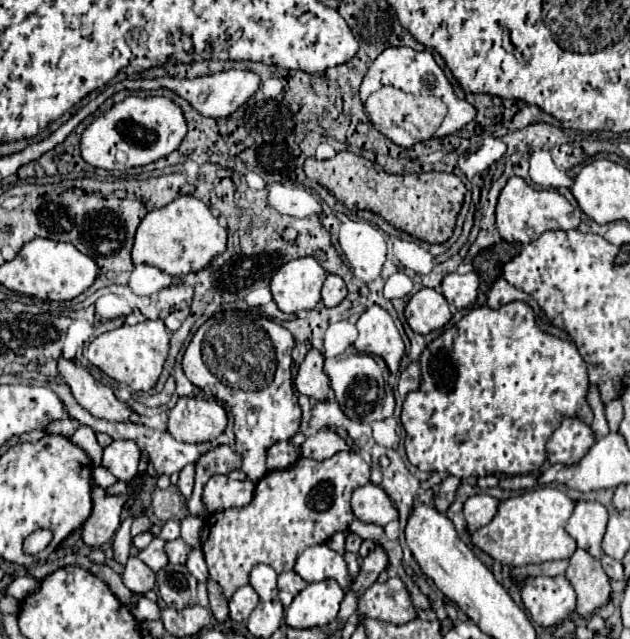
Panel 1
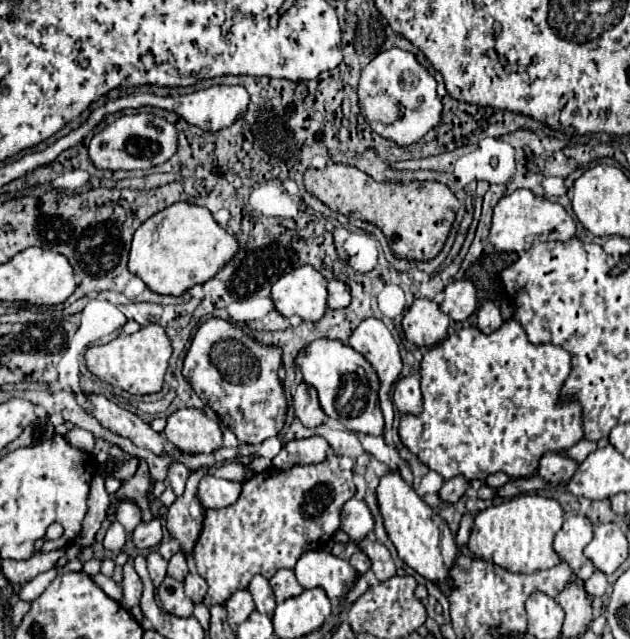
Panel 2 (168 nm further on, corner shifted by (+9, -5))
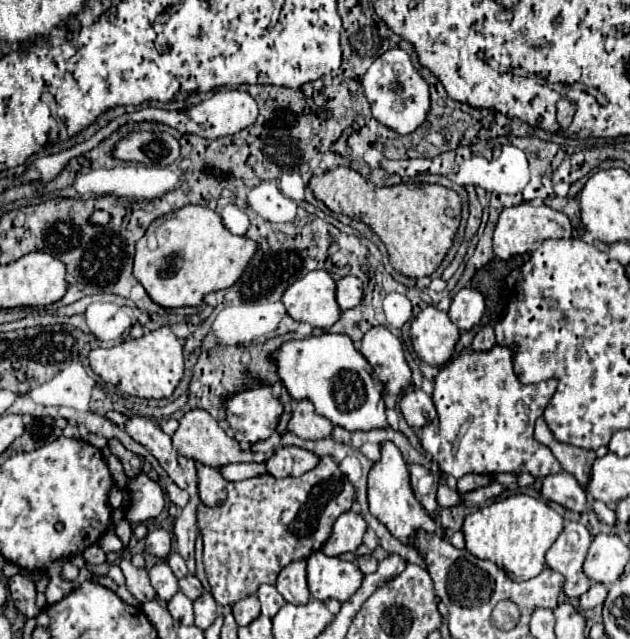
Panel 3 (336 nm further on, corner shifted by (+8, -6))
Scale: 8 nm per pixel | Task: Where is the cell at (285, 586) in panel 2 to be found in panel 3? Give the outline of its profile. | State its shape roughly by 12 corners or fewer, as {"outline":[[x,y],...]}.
{"outline":[[306,560],[288,564],[276,582],[290,604],[306,604]]}

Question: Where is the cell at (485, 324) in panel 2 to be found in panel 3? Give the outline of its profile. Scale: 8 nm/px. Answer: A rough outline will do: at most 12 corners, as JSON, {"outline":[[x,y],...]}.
{"outline":[[490,326],[476,334],[470,350],[486,352],[496,344]]}

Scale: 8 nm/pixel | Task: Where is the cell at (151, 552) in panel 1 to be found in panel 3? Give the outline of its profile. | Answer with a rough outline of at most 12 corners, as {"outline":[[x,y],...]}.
{"outline":[[164,560],[152,566],[150,580],[162,602],[180,590]]}

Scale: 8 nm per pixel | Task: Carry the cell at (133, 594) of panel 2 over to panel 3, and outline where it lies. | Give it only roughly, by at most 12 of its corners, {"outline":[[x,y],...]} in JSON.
{"outline":[[122,558],[120,568],[126,588],[140,600],[154,600],[148,570],[134,568]]}

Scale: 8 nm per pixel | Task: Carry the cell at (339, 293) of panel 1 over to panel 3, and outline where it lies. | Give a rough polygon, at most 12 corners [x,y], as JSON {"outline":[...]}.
{"outline":[[344,276],[336,298],[342,310],[362,302],[362,280]]}

